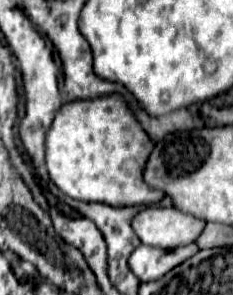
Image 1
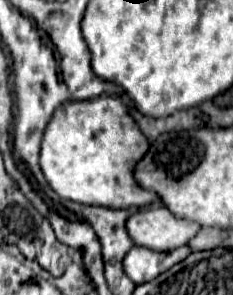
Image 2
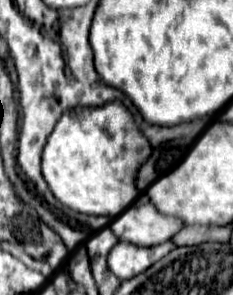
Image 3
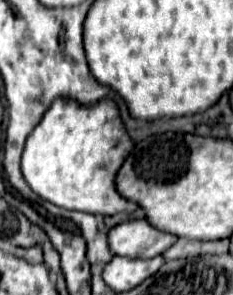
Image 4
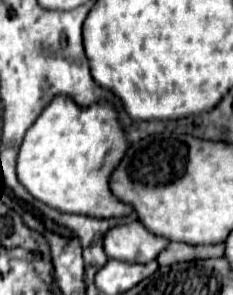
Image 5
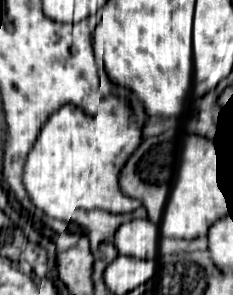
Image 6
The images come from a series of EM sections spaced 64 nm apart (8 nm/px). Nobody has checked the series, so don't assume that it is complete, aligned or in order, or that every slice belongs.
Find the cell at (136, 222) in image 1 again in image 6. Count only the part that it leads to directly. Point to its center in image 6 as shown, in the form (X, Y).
(138, 239)

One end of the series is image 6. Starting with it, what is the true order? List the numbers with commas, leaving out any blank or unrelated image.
6, 5, 4, 3, 2, 1

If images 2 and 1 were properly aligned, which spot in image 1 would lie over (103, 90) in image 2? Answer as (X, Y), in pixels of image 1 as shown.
(103, 90)

